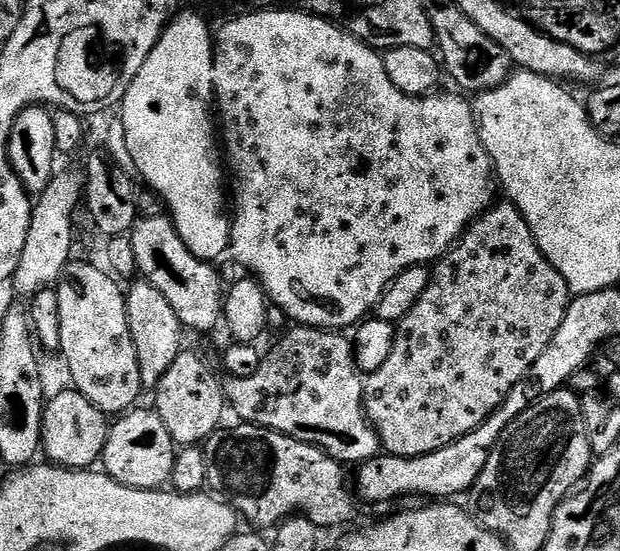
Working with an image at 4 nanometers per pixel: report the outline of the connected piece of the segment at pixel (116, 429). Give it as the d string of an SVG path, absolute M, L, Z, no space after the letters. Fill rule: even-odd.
M134 408L110 425L103 455L104 473L119 484L140 490L160 490L170 481L178 451L171 432L163 425L156 409Z

